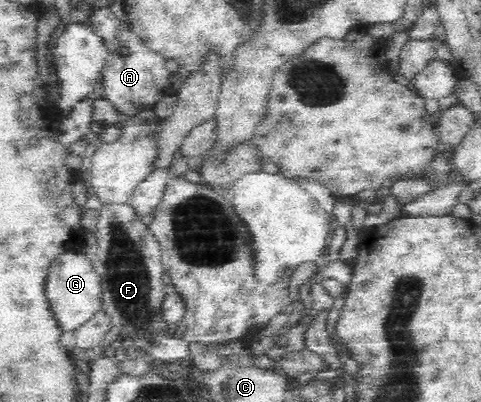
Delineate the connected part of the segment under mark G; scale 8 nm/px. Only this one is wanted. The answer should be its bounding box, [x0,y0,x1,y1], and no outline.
[46,250,103,332]

